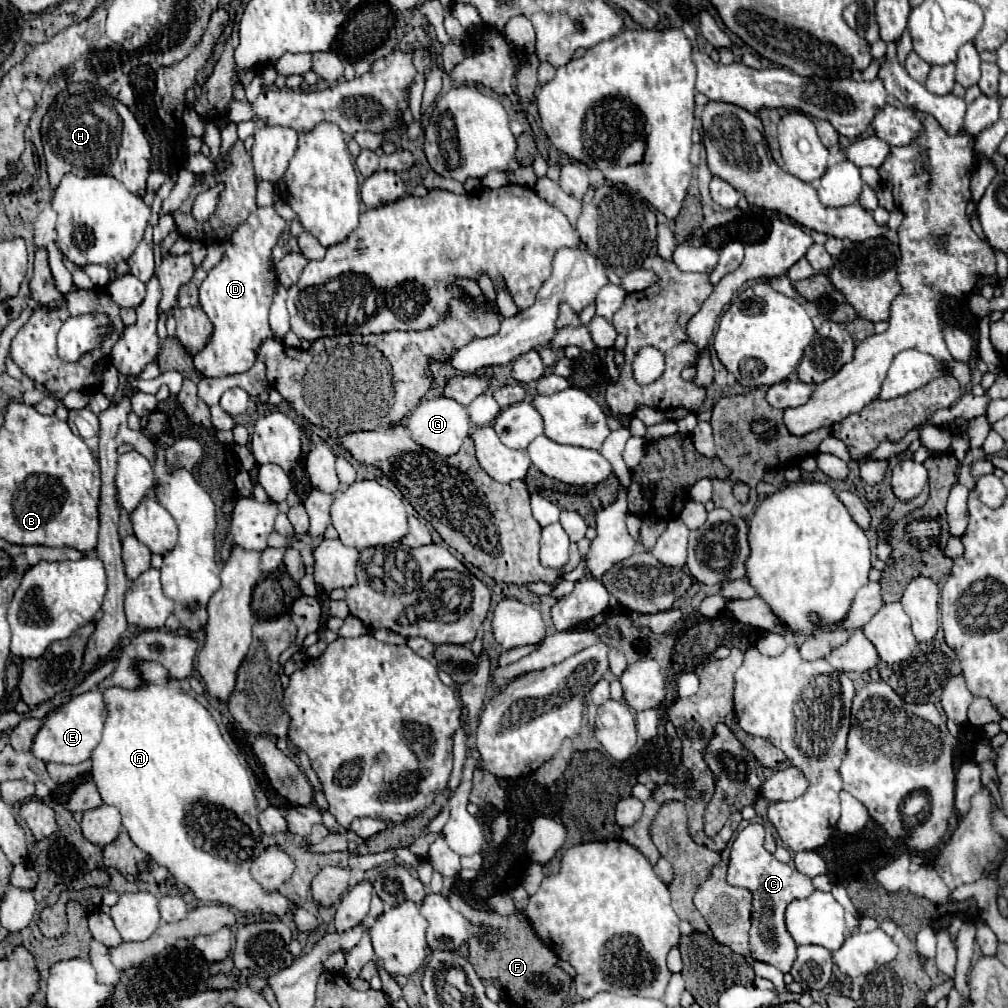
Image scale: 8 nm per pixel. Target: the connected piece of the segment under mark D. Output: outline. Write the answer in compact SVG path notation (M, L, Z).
M273 206L267 208L257 208L233 234L231 240L225 244L225 254L221 262L207 272L207 278L199 286L199 302L203 312L207 314L209 322L213 324L213 334L205 348L193 356L195 368L209 378L221 378L221 376L233 376L233 374L243 374L247 372L255 360L257 360L257 350L259 346L271 336L269 330L269 306L275 296L275 284L277 284L277 272L275 264L271 258L271 250L277 246L279 236L283 234L287 222L277 214Z

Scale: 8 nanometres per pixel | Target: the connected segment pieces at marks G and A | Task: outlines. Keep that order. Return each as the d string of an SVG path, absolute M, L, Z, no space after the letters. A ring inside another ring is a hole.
M445 396L421 400L419 406L409 414L407 428L411 432L411 438L417 444L421 444L423 448L437 452L439 456L451 456L451 454L459 452L463 440L469 436L469 414L467 414L465 406L461 406L459 402L445 398Z
M139 662L137 670L145 680L145 686L135 690L119 686L103 688L107 720L103 738L91 752L91 778L99 788L103 802L121 812L123 828L129 832L131 840L157 864L165 866L179 884L189 886L199 900L227 904L241 912L261 910L279 918L289 914L297 902L289 900L281 892L259 888L259 882L251 876L251 858L241 860L241 854L259 854L265 848L261 842L255 794L247 770L223 740L209 710L183 688L173 686L169 672L161 664Z

